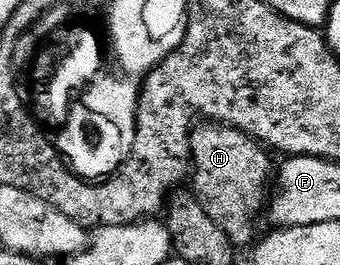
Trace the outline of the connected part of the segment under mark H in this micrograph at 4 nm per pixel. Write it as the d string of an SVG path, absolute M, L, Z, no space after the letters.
M199 123L191 130L191 164L193 166L193 181L195 177L195 189L193 196L205 207L206 215L209 215L222 231L232 241L233 246L242 249L252 246L256 240L258 209L268 204L269 189L267 184L273 181L273 165L268 150L260 145L254 137L243 133L239 129L233 129L230 125L222 123Z

